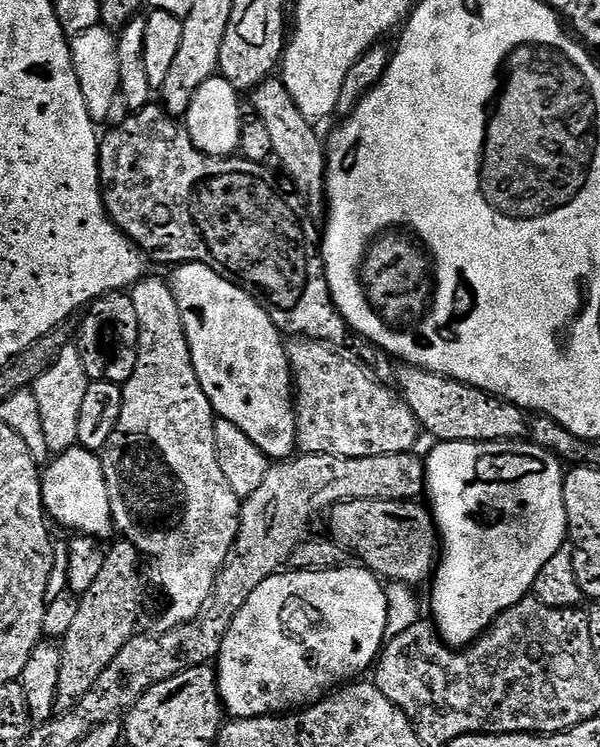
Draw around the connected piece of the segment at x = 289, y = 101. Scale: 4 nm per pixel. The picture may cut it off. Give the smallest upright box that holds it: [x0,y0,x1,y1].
[250,79,328,217]

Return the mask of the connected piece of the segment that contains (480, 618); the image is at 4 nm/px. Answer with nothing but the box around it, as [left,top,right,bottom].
[426,440,568,650]

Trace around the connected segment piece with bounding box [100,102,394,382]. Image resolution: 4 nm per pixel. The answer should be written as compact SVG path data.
M156 102L147 104L141 112L131 114L126 118L126 122L123 122L122 126L108 128L105 133L103 133L100 142L100 191L104 193L104 208L108 211L108 217L118 226L118 230L123 232L141 252L147 254L151 259L153 256L154 259L161 260L164 264L172 264L171 266L195 262L204 264L207 268L213 268L218 275L229 280L231 284L246 286L247 291L251 292L252 297L266 310L266 314L272 319L274 326L280 329L285 337L320 340L323 344L332 344L341 350L348 349L351 355L371 369L381 381L388 382L393 379L394 364L388 353L377 348L364 337L357 336L342 318L340 311L336 309L328 279L324 273L322 240L318 235L317 221L295 199L292 199L293 201L288 200L287 194L280 189L279 182L274 177L268 176L267 171L269 169L265 165L255 164L243 158L214 157L208 153L200 152L198 146L191 141L191 136L185 125L169 116L163 107Z

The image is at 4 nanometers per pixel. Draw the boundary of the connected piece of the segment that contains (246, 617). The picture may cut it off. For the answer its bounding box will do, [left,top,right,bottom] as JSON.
[218,566,388,720]

